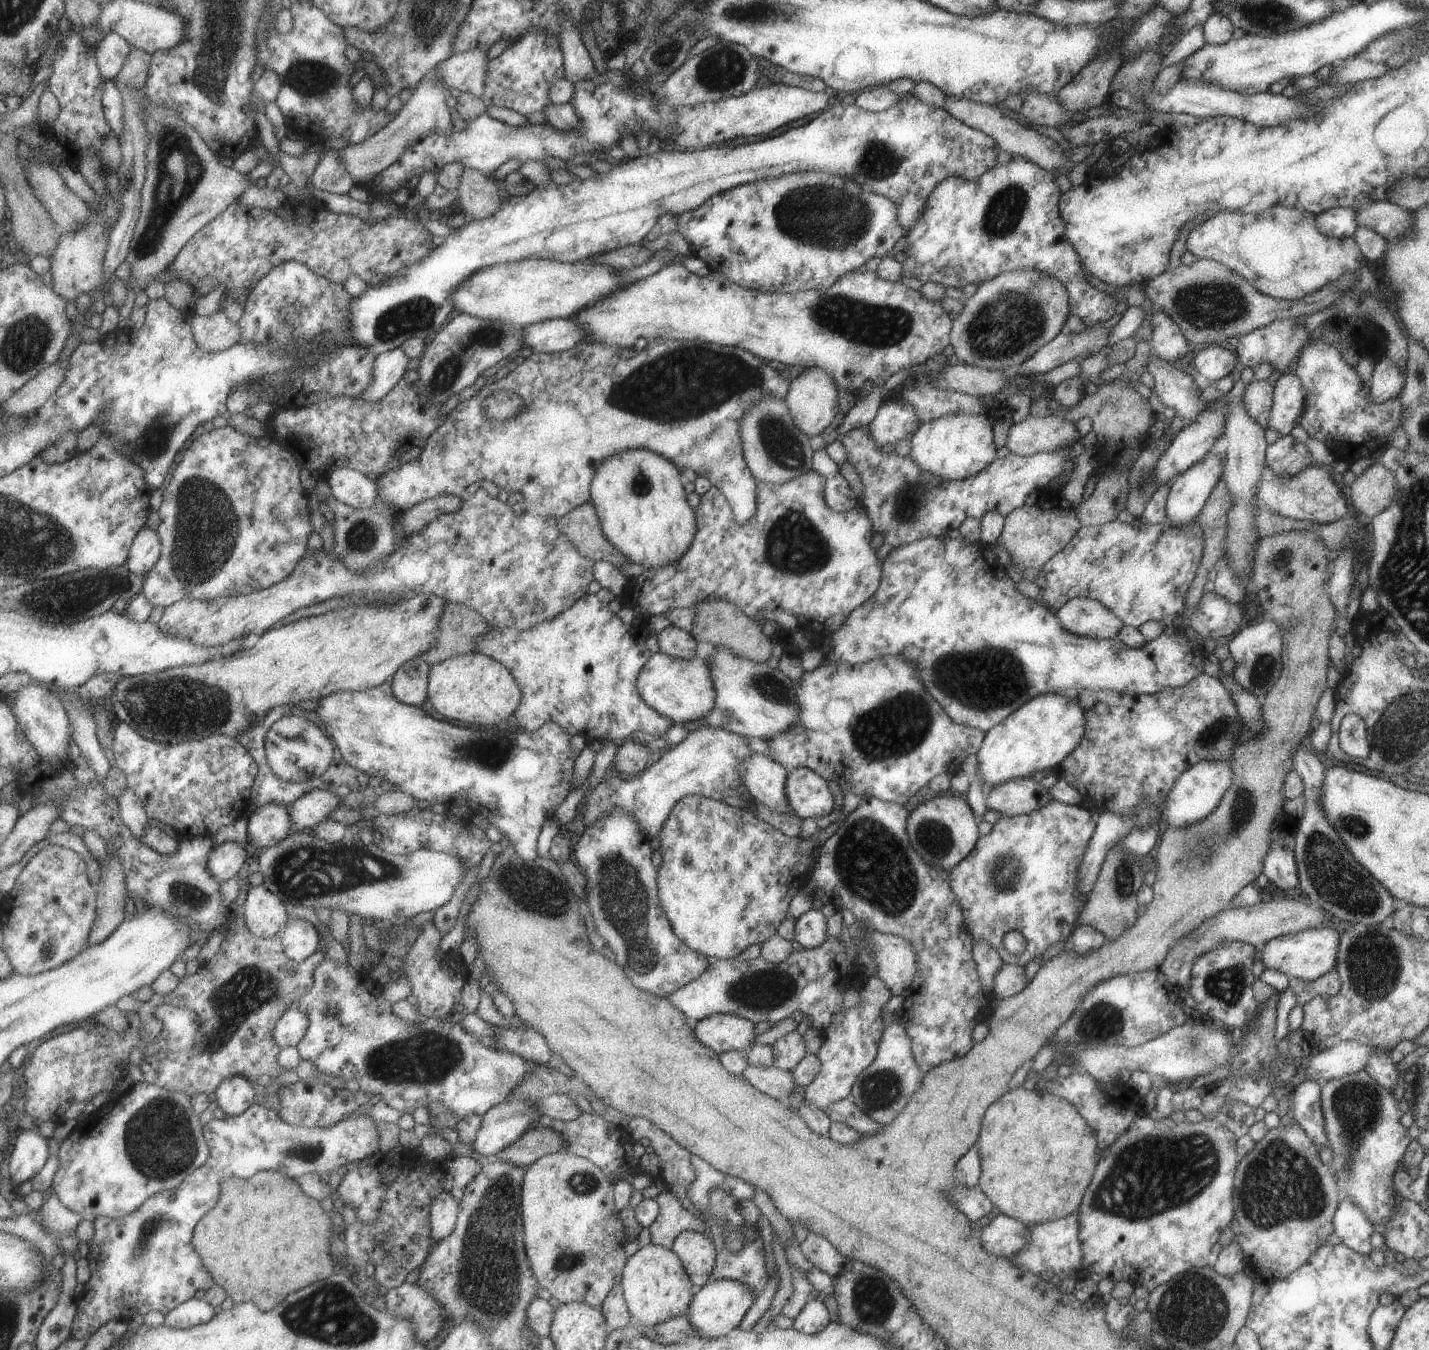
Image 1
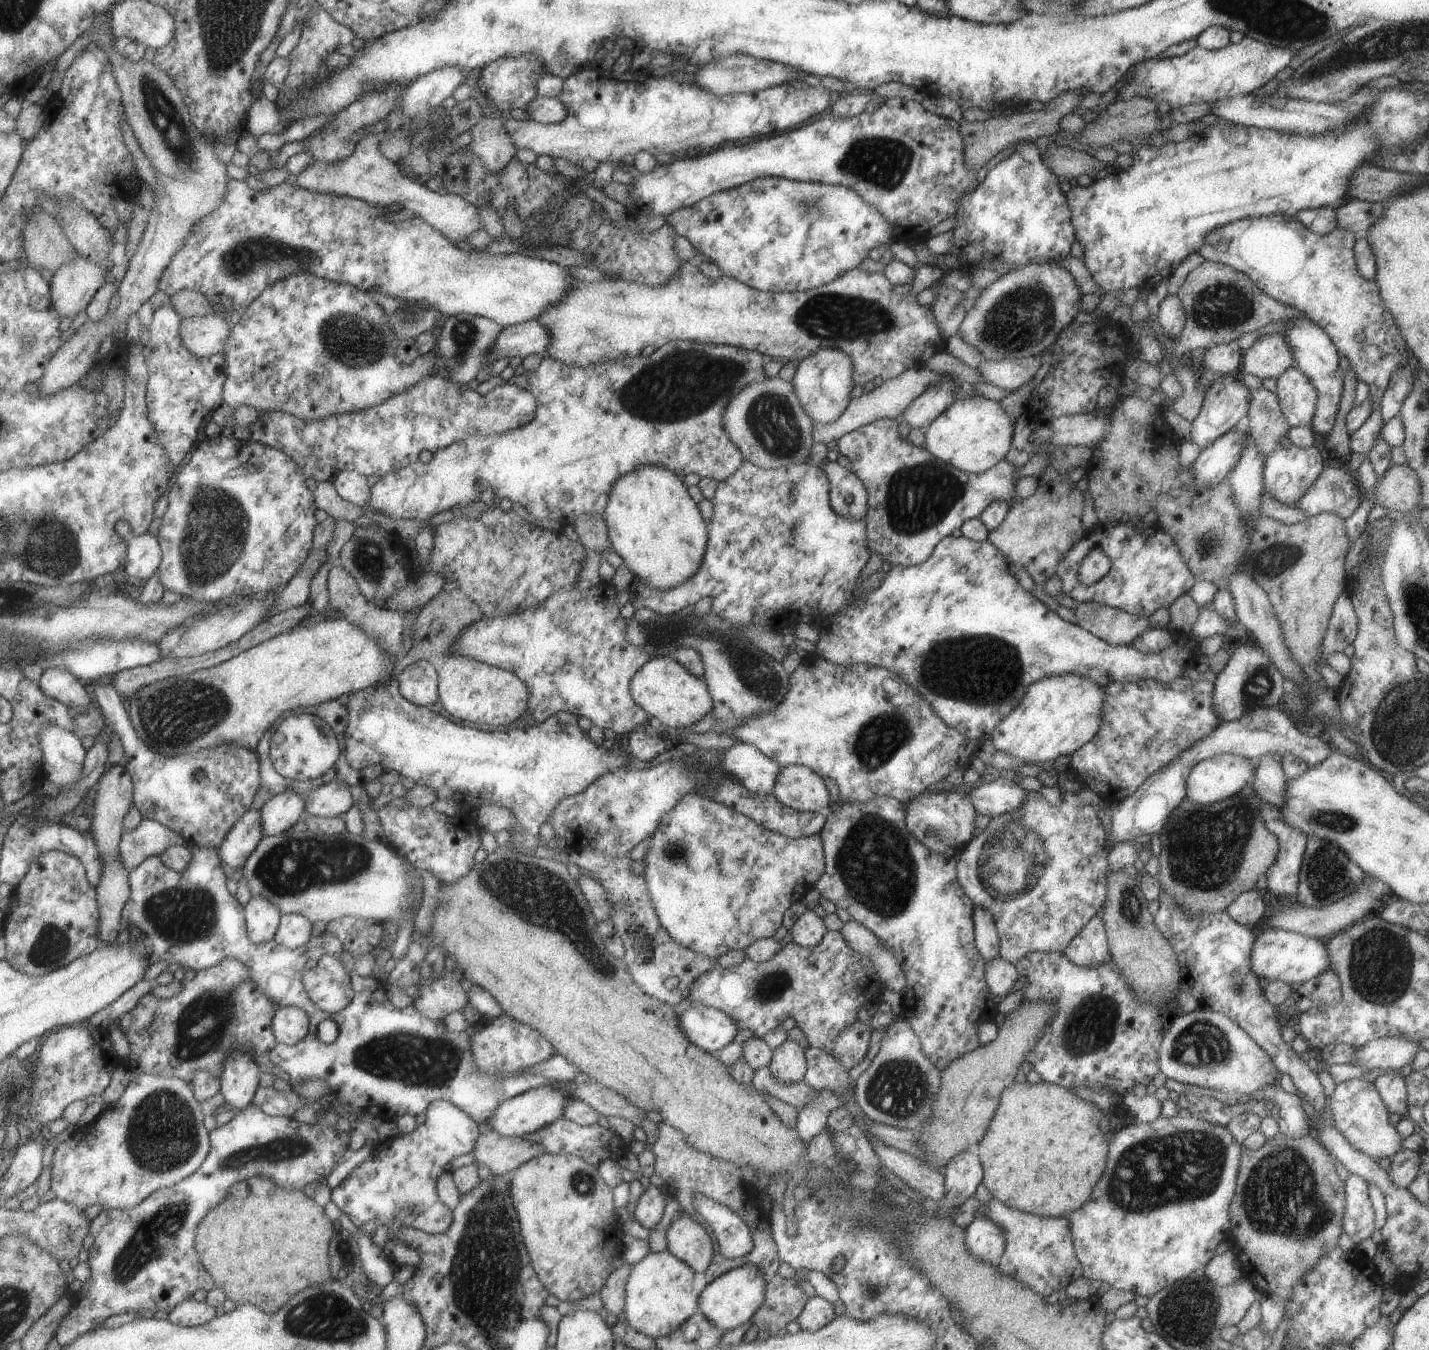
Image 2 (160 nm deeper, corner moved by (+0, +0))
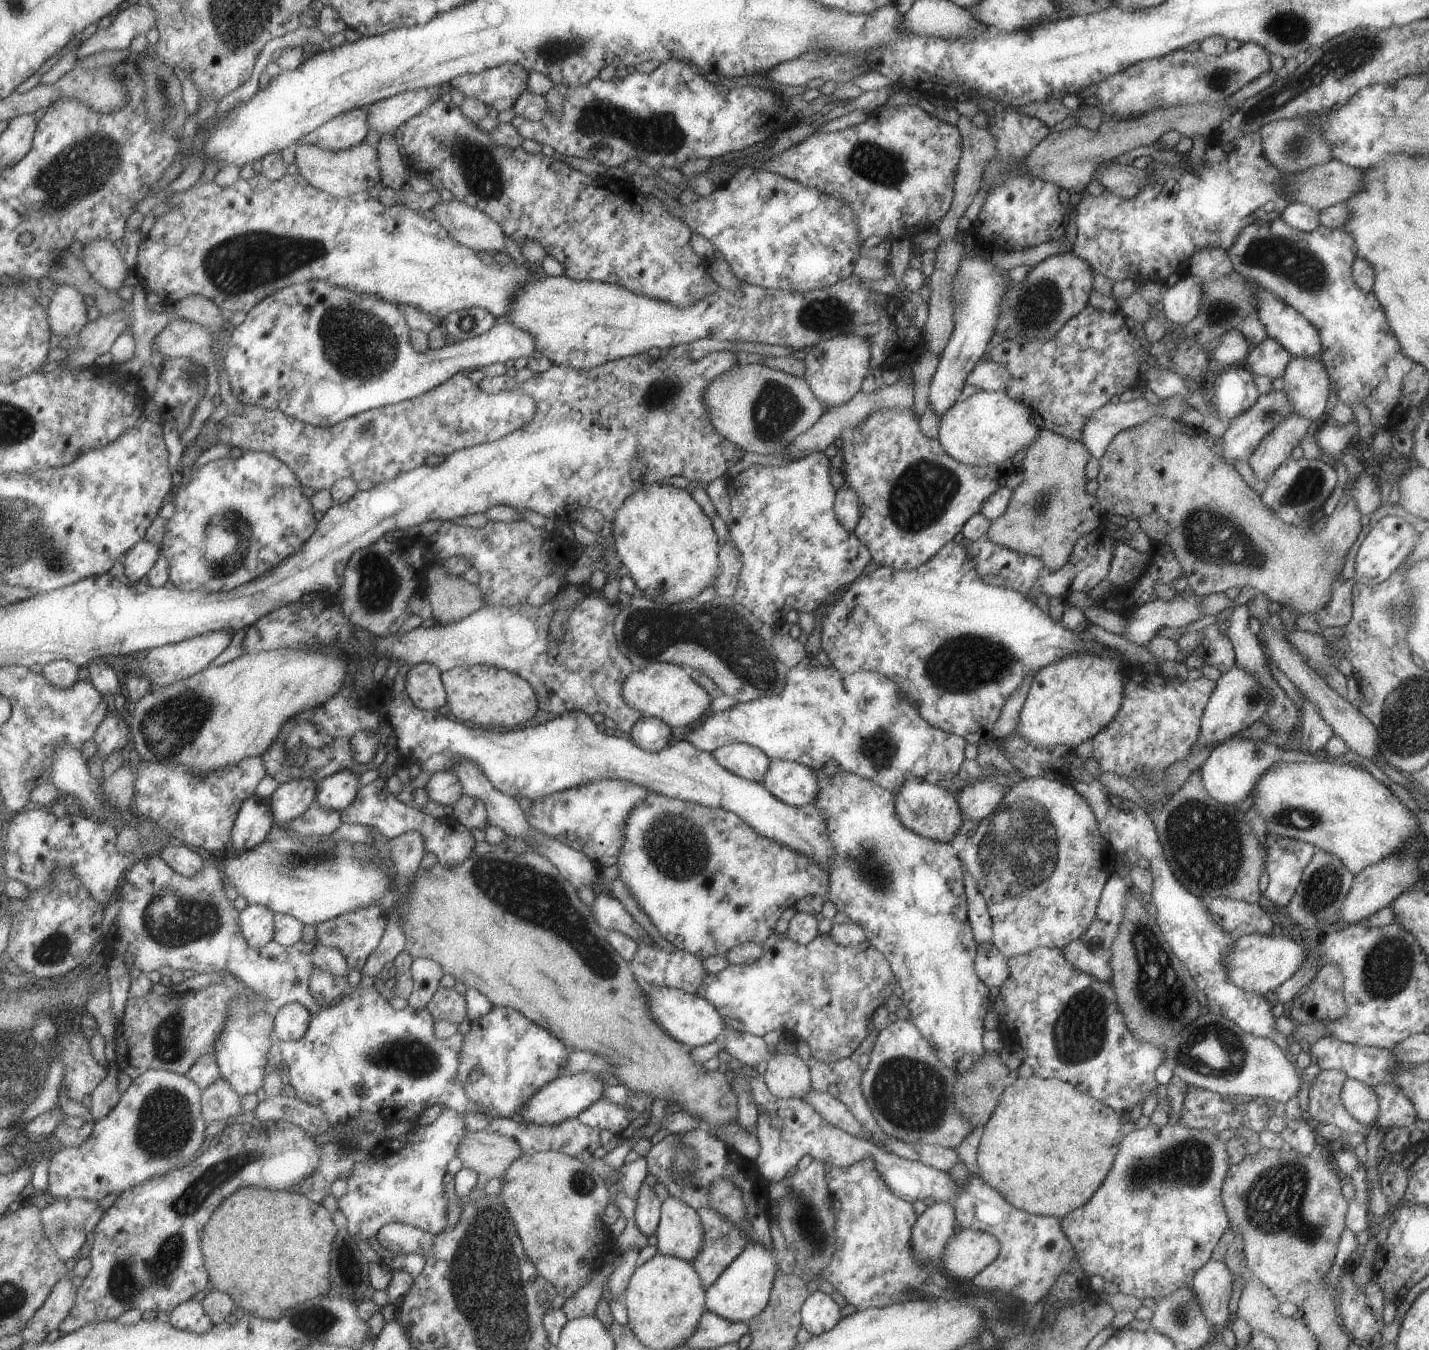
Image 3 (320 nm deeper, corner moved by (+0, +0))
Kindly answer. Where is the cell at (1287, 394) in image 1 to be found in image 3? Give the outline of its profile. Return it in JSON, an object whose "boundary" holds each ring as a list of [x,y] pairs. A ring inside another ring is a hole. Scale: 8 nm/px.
{"boundary":[[[1291,358],[1283,374],[1283,392],[1291,402],[1293,415],[1319,423],[1331,385],[1320,358]]]}

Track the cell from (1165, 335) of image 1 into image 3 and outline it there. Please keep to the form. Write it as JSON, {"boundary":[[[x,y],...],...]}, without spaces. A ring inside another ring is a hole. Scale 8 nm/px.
{"boundary":[[[1185,274],[1167,289],[1160,298],[1159,306],[1167,322],[1173,325],[1186,324],[1197,316],[1201,300],[1201,281],[1193,275]]]}

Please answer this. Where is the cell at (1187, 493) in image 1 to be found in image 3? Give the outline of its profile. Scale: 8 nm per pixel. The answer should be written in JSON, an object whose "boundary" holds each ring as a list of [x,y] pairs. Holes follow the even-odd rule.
{"boundary":[[[1270,390],[1267,394],[1260,395],[1257,401],[1249,410],[1245,410],[1243,414],[1239,414],[1237,418],[1229,421],[1229,427],[1221,437],[1221,445],[1219,447],[1221,460],[1225,460],[1227,464],[1234,464],[1234,461],[1248,460],[1255,448],[1259,445],[1259,440],[1271,432],[1271,428],[1275,428],[1275,424],[1279,424],[1279,420],[1285,420],[1287,416],[1293,415],[1291,402],[1287,400],[1283,390],[1275,392]]]}

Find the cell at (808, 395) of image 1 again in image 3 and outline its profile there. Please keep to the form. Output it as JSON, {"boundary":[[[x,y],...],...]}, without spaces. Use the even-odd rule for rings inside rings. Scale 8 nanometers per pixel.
{"boundary":[[[835,336],[835,338],[819,342],[815,346],[812,345],[800,356],[805,366],[803,380],[805,380],[807,388],[819,400],[822,408],[828,411],[847,403],[847,400],[851,400],[851,396],[859,391],[867,373],[871,372],[869,344],[867,344],[867,340],[863,340],[859,336]]]}

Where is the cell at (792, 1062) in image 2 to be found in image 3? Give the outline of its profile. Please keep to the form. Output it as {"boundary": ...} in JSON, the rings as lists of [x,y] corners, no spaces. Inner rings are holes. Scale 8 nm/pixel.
{"boundary":[[[775,1052],[767,1061],[762,1078],[768,1092],[778,1100],[801,1099],[801,1096],[812,1090],[807,1064],[796,1053]]]}

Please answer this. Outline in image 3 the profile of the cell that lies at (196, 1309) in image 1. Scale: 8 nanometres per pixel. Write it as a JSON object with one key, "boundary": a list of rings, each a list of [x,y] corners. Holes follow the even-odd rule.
{"boundary":[[[194,1299],[181,1304],[171,1313],[169,1323],[179,1330],[187,1330],[194,1334],[206,1334],[215,1326],[202,1302]]]}

